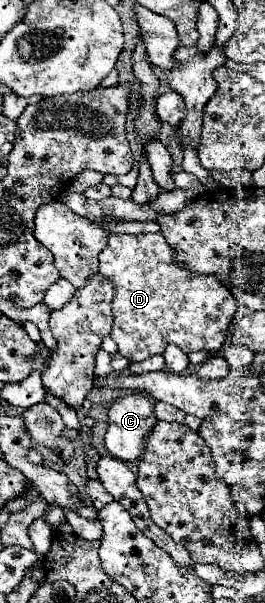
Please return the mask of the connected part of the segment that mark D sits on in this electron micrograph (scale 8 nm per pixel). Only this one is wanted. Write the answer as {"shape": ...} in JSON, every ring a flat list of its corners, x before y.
{"shape":[[161,232,157,234,109,234,107,248,99,254,99,272,107,276,115,288,113,298,113,330,111,338,119,346,119,354,129,362,147,360,153,354,163,354,167,344,177,344,183,352,207,350,217,352,225,342,233,314,239,308,235,296,215,278,205,274,195,274,175,262,175,250,167,246]]}

